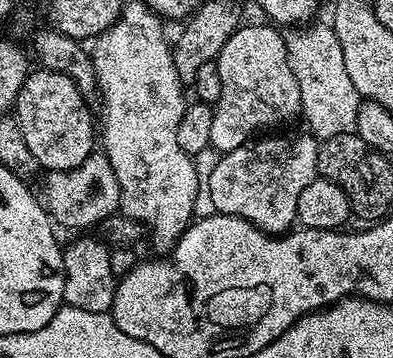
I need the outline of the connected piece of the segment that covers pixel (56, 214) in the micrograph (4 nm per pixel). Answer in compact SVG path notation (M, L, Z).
M94 153L70 171L45 171L45 195L43 206L54 224L65 227L93 229L109 215L118 214L121 205L119 181L115 181L115 169L104 153Z

